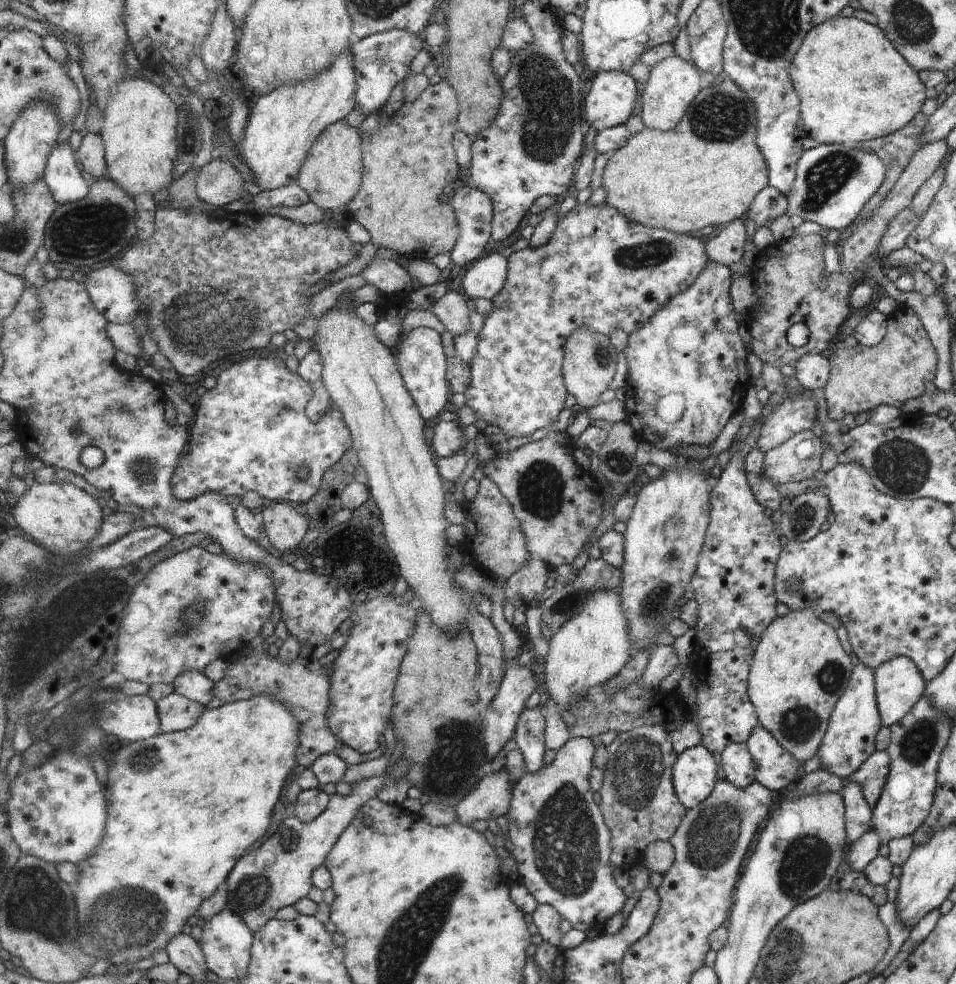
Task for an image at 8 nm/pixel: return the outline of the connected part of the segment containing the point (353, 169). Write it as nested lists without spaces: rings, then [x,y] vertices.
[[[346,120],[330,126],[312,145],[308,162],[304,164],[304,170],[298,178],[299,185],[310,193],[312,201],[320,208],[347,211],[364,184],[363,148],[363,136],[360,136],[359,130],[350,126]]]

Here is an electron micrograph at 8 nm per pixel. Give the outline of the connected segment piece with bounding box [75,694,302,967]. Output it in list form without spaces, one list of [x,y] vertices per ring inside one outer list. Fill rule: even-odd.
[[[256,696],[250,700],[243,700],[227,703],[224,706],[210,709],[202,720],[191,729],[176,733],[166,733],[142,742],[127,743],[114,754],[109,762],[108,783],[106,786],[108,802],[110,808],[108,812],[108,826],[104,844],[94,852],[92,858],[86,862],[80,862],[82,878],[76,882],[75,888],[78,890],[80,898],[80,946],[86,950],[86,954],[94,956],[97,961],[107,959],[111,967],[122,966],[126,962],[136,962],[144,958],[153,958],[156,950],[168,950],[168,944],[172,942],[174,936],[182,934],[184,926],[192,916],[198,916],[201,924],[212,922],[212,918],[218,918],[229,906],[229,884],[228,880],[232,871],[239,864],[240,858],[244,858],[252,846],[262,840],[274,818],[274,808],[282,800],[284,786],[288,782],[288,776],[294,772],[298,766],[298,750],[300,750],[300,732],[302,732],[302,722],[296,718],[286,704],[276,700],[276,696]]]

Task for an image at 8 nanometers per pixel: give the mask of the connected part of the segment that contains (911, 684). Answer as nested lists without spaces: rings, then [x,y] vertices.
[[[906,657],[892,658],[875,668],[875,699],[882,726],[900,722],[924,695],[927,682]]]

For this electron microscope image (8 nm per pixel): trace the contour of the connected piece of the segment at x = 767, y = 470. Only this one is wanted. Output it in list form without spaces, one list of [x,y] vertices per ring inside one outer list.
[[[814,431],[800,432],[765,453],[764,474],[774,486],[813,478],[821,470],[822,447]]]

